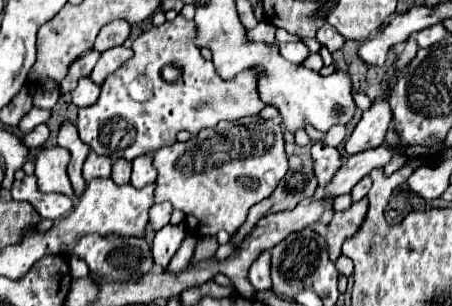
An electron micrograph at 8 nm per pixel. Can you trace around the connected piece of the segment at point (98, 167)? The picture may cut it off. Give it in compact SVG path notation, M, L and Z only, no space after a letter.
M89 153L87 161L83 163L83 179L89 183L95 177L109 177L111 175L111 165L113 161L107 157L101 157L97 153Z

